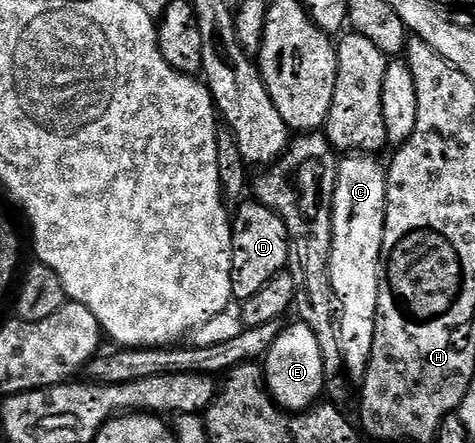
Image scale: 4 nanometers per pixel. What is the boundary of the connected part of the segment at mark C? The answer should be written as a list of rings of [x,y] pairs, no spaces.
[[[359,152],[339,159],[336,171],[336,196],[332,204],[332,263],[330,280],[332,293],[338,303],[338,325],[340,328],[340,351],[344,353],[344,368],[349,379],[363,379],[370,364],[370,352],[374,352],[374,332],[378,316],[378,292],[382,277],[384,257],[384,225],[386,224],[386,192],[388,172],[385,163],[376,156],[365,156]]]

